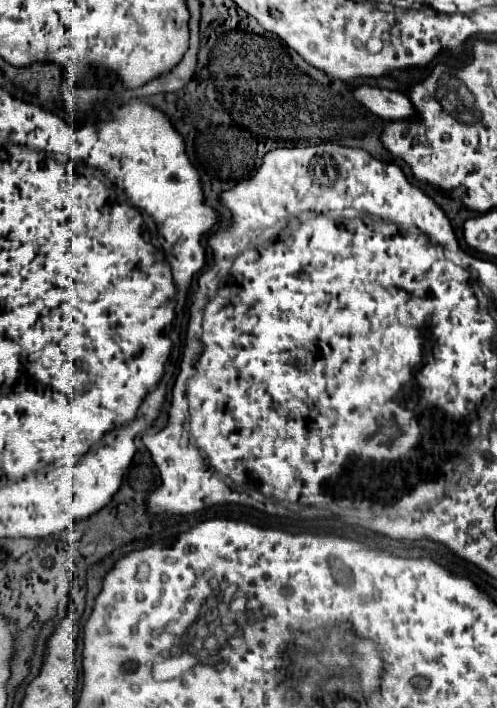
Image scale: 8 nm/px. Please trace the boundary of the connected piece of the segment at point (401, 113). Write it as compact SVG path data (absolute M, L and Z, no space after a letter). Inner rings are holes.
M362 85L354 91L354 95L372 113L376 113L378 117L388 119L388 121L406 121L406 119L414 119L418 115L412 101L400 91L388 91L388 89Z

